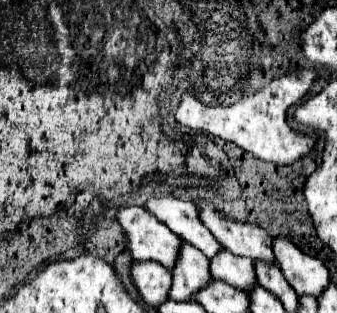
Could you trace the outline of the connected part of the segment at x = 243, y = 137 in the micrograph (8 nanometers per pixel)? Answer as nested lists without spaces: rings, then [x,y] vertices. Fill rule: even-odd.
[[[302,68],[296,72],[288,72],[280,78],[274,78],[258,92],[240,98],[236,104],[231,106],[202,104],[200,100],[194,98],[192,92],[186,90],[180,98],[181,101],[174,112],[174,118],[178,124],[188,126],[200,134],[234,142],[238,148],[254,154],[256,158],[260,158],[264,162],[274,162],[278,166],[290,166],[314,148],[316,136],[308,136],[308,134],[300,134],[300,132],[292,130],[286,122],[286,112],[292,104],[297,103],[308,94],[308,90],[312,88],[316,79],[317,72],[313,69]],[[290,82],[294,82],[294,86],[290,86]]]

